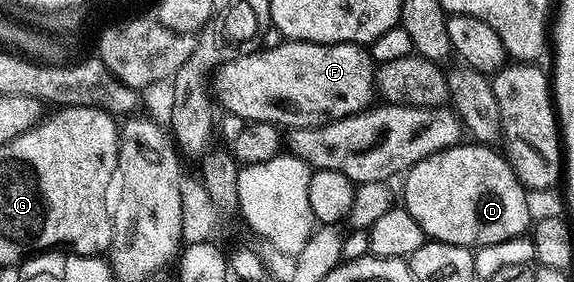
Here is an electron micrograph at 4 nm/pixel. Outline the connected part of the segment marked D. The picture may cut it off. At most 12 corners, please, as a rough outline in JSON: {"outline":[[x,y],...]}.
{"outline":[[444,148],[404,173],[426,237],[526,235],[527,189],[498,149]]}

